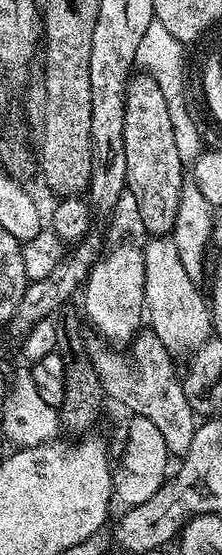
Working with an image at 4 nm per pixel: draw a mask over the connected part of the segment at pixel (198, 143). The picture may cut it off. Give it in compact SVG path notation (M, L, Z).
M157 23L150 25L144 31L144 39L140 39L140 47L136 47L136 62L143 65L145 76L150 77L164 91L164 99L168 103L168 111L172 119L172 127L176 135L176 147L183 162L194 163L203 152L202 137L198 134L198 125L186 106L186 53L183 42L171 35L163 25Z

